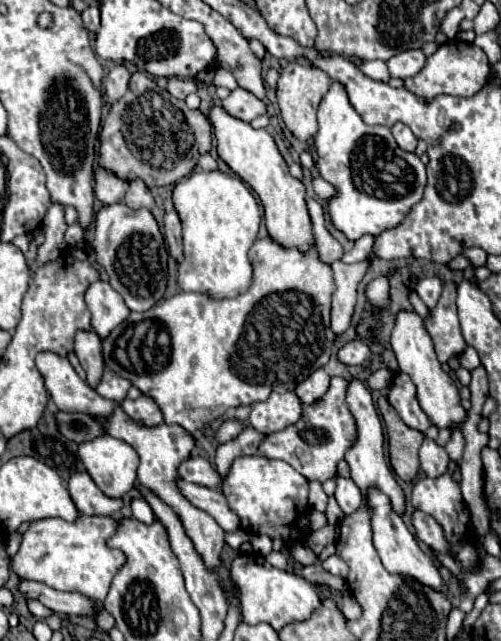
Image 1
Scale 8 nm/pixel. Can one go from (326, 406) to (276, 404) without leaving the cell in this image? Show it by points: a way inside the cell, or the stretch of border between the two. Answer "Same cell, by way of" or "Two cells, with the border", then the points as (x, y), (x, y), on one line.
Two cells, with the border (266, 436), (271, 435), (271, 433), (278, 433), (289, 427), (289, 425), (297, 423), (302, 415), (302, 406)

